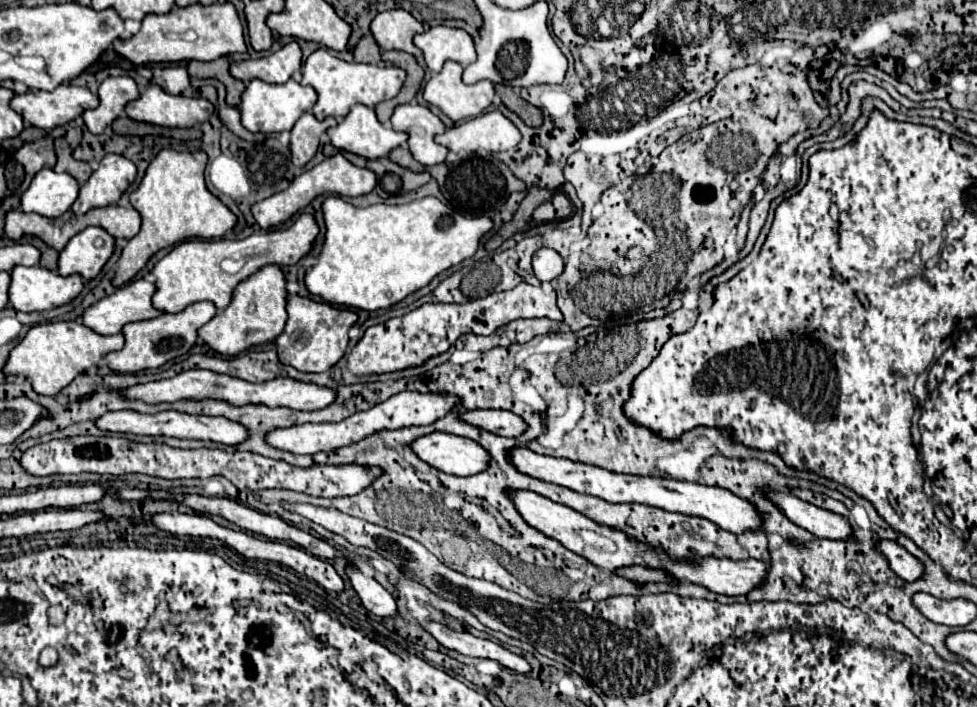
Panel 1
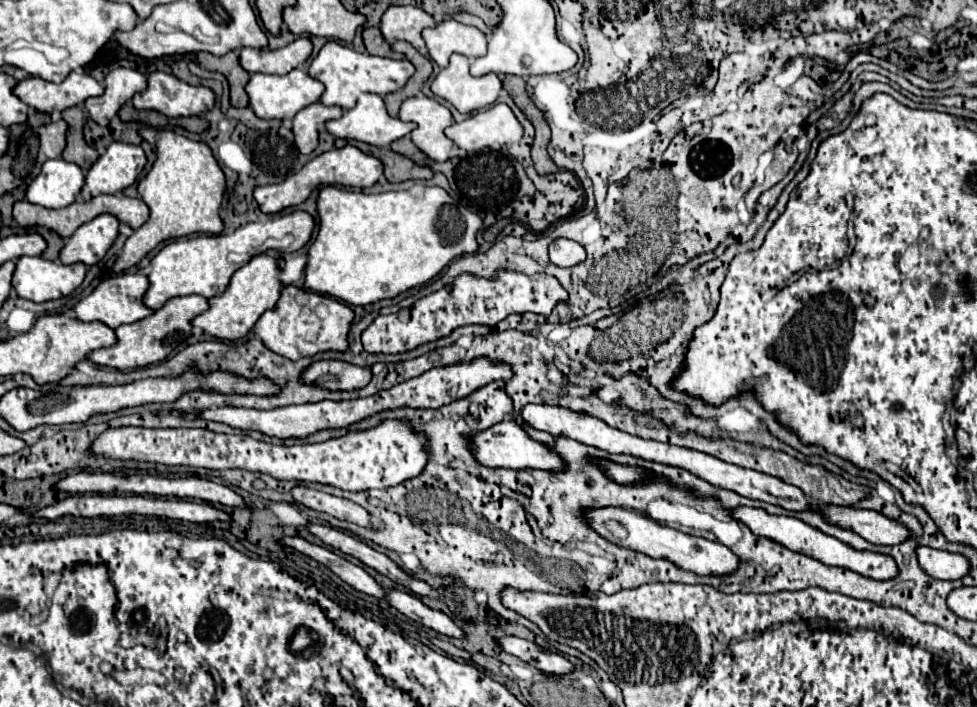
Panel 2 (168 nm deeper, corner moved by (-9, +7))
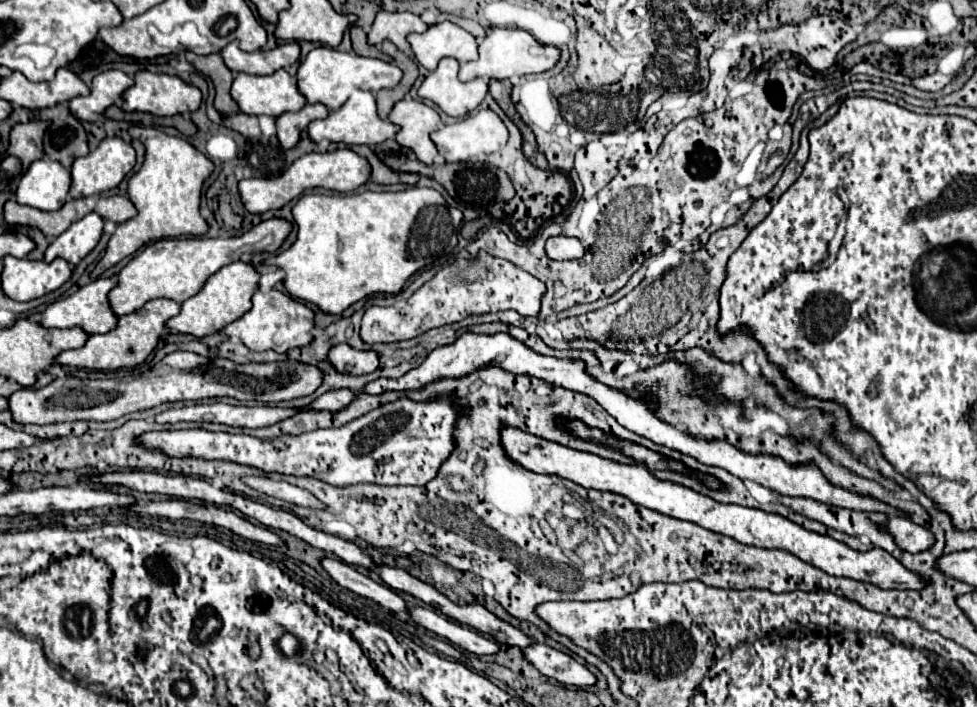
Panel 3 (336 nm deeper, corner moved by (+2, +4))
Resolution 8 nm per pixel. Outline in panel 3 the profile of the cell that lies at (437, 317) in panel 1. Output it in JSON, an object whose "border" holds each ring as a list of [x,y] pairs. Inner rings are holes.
{"border":[[[481,256],[473,262],[455,260],[453,264],[439,270],[429,282],[425,282],[413,296],[407,300],[407,306],[371,306],[361,324],[361,338],[367,344],[375,342],[399,342],[415,338],[431,328],[459,322],[473,314],[515,310],[521,316],[537,316],[541,306],[541,296],[545,294],[545,284],[521,270],[519,266],[497,258],[497,256]]]}

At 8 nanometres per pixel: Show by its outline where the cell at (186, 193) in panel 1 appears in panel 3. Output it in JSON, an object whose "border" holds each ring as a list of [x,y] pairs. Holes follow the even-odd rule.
{"border":[[[131,126],[129,134],[143,142],[145,162],[137,174],[129,178],[129,198],[137,208],[137,218],[129,218],[119,224],[113,232],[107,250],[97,264],[97,274],[115,266],[143,244],[161,238],[179,238],[179,236],[201,236],[207,232],[207,222],[199,214],[201,188],[205,178],[213,170],[213,162],[195,150],[187,140],[177,136],[167,136],[157,128]]]}

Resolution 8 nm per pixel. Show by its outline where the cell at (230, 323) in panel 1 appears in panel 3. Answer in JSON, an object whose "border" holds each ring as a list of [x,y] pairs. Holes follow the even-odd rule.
{"border":[[[245,262],[227,264],[219,272],[209,276],[207,282],[203,284],[203,288],[189,300],[185,300],[181,304],[181,312],[177,316],[169,318],[169,322],[165,322],[165,326],[173,332],[185,332],[185,334],[193,334],[197,338],[215,334],[225,324],[241,318],[251,308],[251,296],[257,290],[257,282],[259,282],[259,272],[251,264],[245,264]]]}

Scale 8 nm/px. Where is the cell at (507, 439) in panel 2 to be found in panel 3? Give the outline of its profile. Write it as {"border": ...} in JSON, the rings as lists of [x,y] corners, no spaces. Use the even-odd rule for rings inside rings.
{"border":[[[503,428],[501,442],[503,442],[507,456],[511,460],[519,462],[527,470],[533,470],[537,474],[555,474],[555,476],[567,478],[583,488],[595,488],[601,492],[621,494],[625,498],[629,498],[633,504],[657,510],[657,512],[667,514],[667,516],[677,518],[677,520],[687,520],[687,522],[699,524],[711,532],[729,536],[741,544],[787,550],[787,552],[799,556],[803,562],[809,562],[831,576],[845,576],[845,578],[875,584],[879,588],[897,588],[897,590],[905,590],[905,588],[921,590],[929,584],[917,572],[907,570],[897,558],[893,558],[889,552],[885,552],[881,548],[873,548],[869,552],[851,550],[847,544],[843,544],[827,534],[809,532],[809,530],[797,526],[795,522],[791,522],[779,514],[769,514],[769,512],[763,512],[757,508],[745,508],[745,506],[737,506],[737,504],[721,504],[709,496],[703,496],[703,494],[687,488],[687,486],[657,480],[645,466],[639,466],[639,464],[619,464],[619,462],[605,460],[605,458],[599,458],[599,456],[589,454],[589,452],[571,450],[571,448],[561,446],[557,442],[549,442],[545,438],[527,434],[519,428]]]}

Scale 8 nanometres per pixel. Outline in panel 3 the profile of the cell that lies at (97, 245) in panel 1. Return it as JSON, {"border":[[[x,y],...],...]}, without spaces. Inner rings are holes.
{"border":[[[87,214],[73,222],[63,234],[59,234],[45,250],[45,262],[63,258],[69,264],[79,264],[99,242],[103,234],[103,218],[99,214]]]}

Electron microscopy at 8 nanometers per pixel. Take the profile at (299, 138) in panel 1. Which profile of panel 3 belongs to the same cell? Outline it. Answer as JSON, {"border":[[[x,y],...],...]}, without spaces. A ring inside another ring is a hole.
{"border":[[[305,104],[299,112],[285,112],[277,116],[277,138],[283,148],[293,148],[299,142],[301,132],[307,128],[309,122],[325,118],[329,112],[321,104]]]}

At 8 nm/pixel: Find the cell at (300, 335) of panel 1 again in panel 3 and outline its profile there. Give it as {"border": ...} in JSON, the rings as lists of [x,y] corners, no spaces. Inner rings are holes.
{"border":[[[279,290],[255,292],[253,306],[239,320],[223,328],[227,336],[237,336],[249,350],[255,350],[255,352],[261,352],[261,350],[287,352],[291,348],[305,346],[311,342],[311,334],[309,334],[311,330],[313,330],[313,312],[303,302]]]}

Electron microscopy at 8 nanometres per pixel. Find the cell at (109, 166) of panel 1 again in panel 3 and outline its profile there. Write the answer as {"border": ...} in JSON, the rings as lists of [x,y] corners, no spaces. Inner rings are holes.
{"border":[[[105,138],[101,140],[101,144],[89,152],[83,158],[77,158],[71,166],[71,176],[73,176],[73,184],[71,184],[71,196],[73,198],[81,198],[83,196],[93,196],[93,194],[101,194],[105,190],[111,190],[115,186],[119,186],[119,182],[133,170],[135,166],[135,150],[131,144],[127,144],[123,138]]]}

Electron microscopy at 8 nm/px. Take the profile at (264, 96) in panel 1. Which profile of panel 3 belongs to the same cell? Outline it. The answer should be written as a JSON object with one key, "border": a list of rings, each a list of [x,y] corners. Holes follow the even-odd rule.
{"border":[[[285,70],[271,76],[251,76],[239,72],[231,86],[231,96],[239,110],[253,116],[281,116],[283,112],[297,112],[305,106],[305,96],[293,84]]]}

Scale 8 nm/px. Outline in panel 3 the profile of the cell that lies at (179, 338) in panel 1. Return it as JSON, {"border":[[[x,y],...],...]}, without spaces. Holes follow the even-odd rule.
{"border":[[[149,300],[141,310],[133,314],[125,314],[117,318],[117,326],[105,334],[89,336],[81,348],[61,352],[55,362],[61,366],[77,366],[89,370],[119,370],[119,368],[133,368],[153,352],[159,338],[165,334],[165,322],[171,316],[179,314],[179,304],[173,300]]]}

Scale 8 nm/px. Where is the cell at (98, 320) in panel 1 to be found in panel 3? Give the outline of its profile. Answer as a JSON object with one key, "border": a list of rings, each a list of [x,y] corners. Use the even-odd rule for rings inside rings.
{"border":[[[99,278],[99,280],[95,280],[95,282],[91,282],[91,284],[83,286],[83,288],[79,288],[75,294],[49,304],[41,312],[39,324],[43,328],[73,328],[73,326],[79,326],[89,336],[91,334],[105,334],[105,332],[109,332],[117,324],[117,316],[111,312],[111,306],[107,302],[107,294],[109,294],[109,290],[113,286],[115,286],[113,278]]]}

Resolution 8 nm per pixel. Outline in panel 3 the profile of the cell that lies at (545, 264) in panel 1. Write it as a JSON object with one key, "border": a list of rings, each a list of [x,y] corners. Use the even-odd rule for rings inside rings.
{"border":[[[551,236],[545,244],[547,256],[553,260],[577,260],[585,254],[585,248],[575,236]]]}

